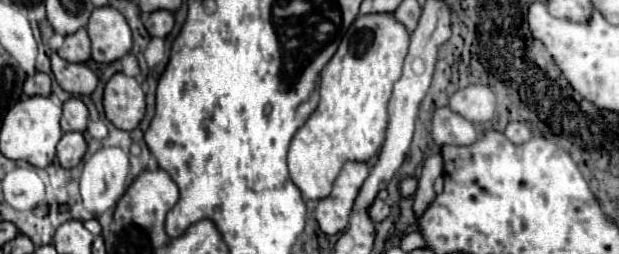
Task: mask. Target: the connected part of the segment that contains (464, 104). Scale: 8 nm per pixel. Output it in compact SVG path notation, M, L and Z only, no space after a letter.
M469 85L451 97L449 107L473 123L491 121L495 115L495 93L487 85Z

